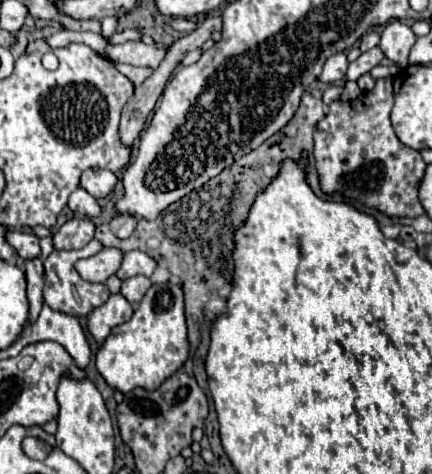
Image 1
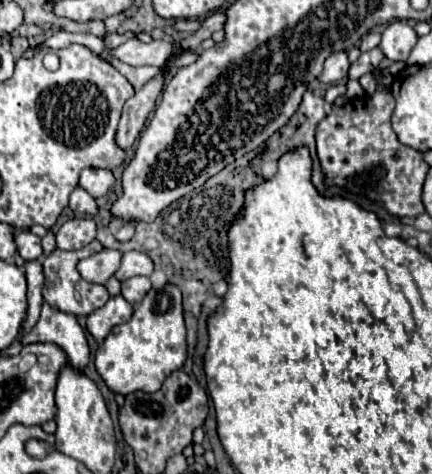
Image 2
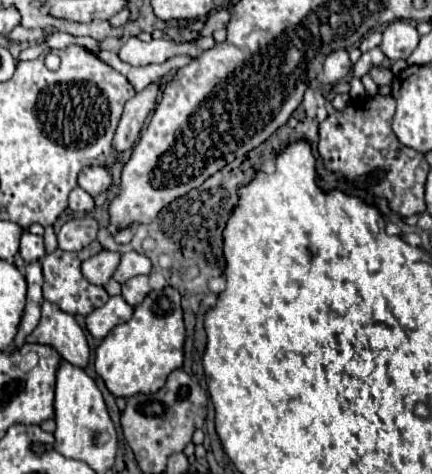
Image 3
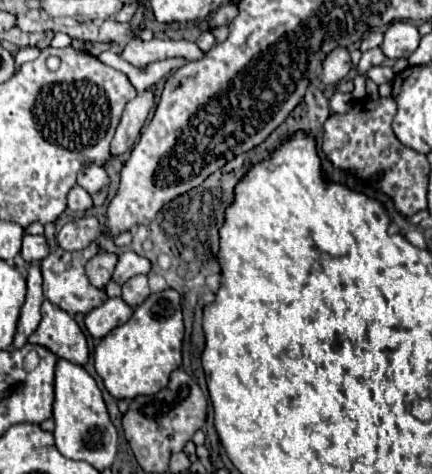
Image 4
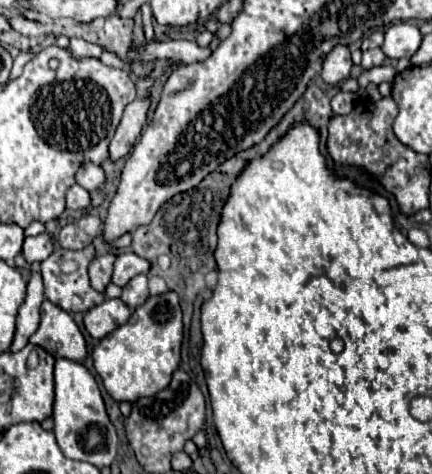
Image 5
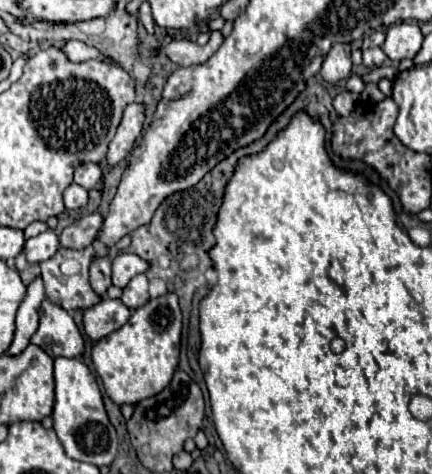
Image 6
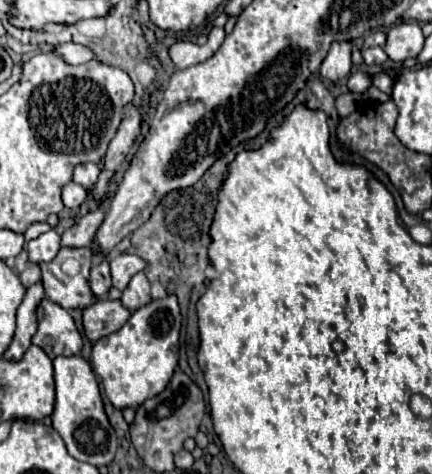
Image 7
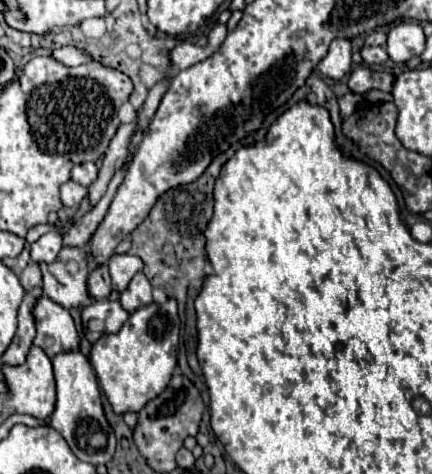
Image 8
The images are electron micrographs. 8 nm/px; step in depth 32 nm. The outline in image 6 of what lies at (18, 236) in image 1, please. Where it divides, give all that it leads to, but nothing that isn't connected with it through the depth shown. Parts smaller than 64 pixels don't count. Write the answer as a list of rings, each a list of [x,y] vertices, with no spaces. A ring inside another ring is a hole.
[[[52,230],[38,234],[36,238],[28,238],[24,244],[24,254],[28,262],[44,262],[54,256],[58,250],[58,236]]]

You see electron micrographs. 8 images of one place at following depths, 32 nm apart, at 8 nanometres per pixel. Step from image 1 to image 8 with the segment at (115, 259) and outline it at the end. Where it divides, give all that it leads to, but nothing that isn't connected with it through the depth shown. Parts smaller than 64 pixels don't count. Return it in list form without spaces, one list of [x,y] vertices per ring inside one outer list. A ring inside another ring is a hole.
[[[106,264],[94,266],[94,268],[90,270],[88,290],[90,290],[90,296],[96,298],[96,300],[102,300],[102,298],[108,298],[108,296],[110,296],[112,286],[110,286],[110,274],[108,274]]]

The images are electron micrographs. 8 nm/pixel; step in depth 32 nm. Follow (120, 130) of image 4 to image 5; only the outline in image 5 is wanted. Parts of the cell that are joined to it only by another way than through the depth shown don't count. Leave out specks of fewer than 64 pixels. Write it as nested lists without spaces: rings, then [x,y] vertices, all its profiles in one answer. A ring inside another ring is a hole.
[[[142,96],[126,106],[120,126],[116,128],[116,134],[110,142],[110,158],[112,160],[118,160],[132,150],[132,146],[140,138],[140,130],[146,122],[148,108],[150,108],[150,96]]]

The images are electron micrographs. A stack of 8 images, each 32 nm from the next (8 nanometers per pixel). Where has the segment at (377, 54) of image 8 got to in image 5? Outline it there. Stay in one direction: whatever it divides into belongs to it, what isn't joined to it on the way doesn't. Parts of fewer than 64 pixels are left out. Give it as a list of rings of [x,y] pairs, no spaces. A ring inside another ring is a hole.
[[[380,48],[366,50],[366,52],[362,54],[362,62],[360,62],[360,66],[362,66],[364,70],[370,70],[372,66],[380,66],[384,60],[386,60],[386,56],[384,56],[384,52],[382,52]]]

